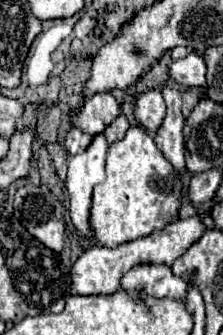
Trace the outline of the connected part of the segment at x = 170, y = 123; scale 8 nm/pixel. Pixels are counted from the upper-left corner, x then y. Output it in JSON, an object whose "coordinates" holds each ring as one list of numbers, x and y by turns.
{"coordinates":[[172,87,162,89,164,101,166,101,166,119,162,121,156,143,168,157,168,161,176,167,176,171,184,171,184,137,182,137,182,127,184,127,184,117,180,113,180,93]]}

